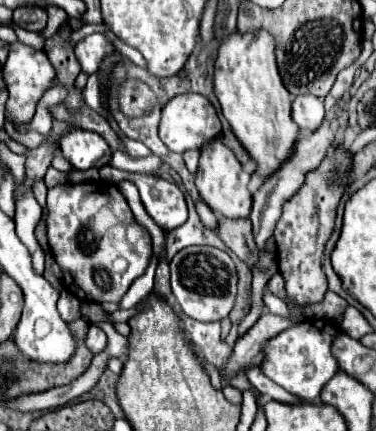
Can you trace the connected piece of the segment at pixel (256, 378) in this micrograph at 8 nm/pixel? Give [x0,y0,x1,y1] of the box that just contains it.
[247,367,301,403]

